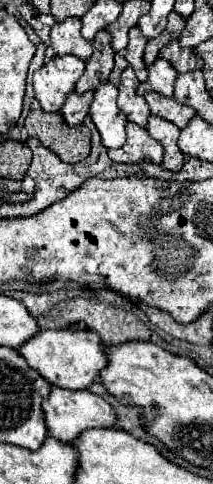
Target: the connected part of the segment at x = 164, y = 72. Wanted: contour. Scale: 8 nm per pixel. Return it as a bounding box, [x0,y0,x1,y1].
[139,58,177,96]

